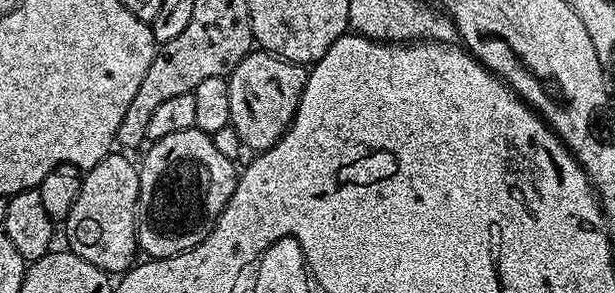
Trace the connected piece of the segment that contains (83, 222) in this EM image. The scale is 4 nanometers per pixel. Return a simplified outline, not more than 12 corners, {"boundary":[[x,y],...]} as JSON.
{"boundary":[[111,151],[82,177],[69,248],[105,273],[135,264],[138,165]]}

